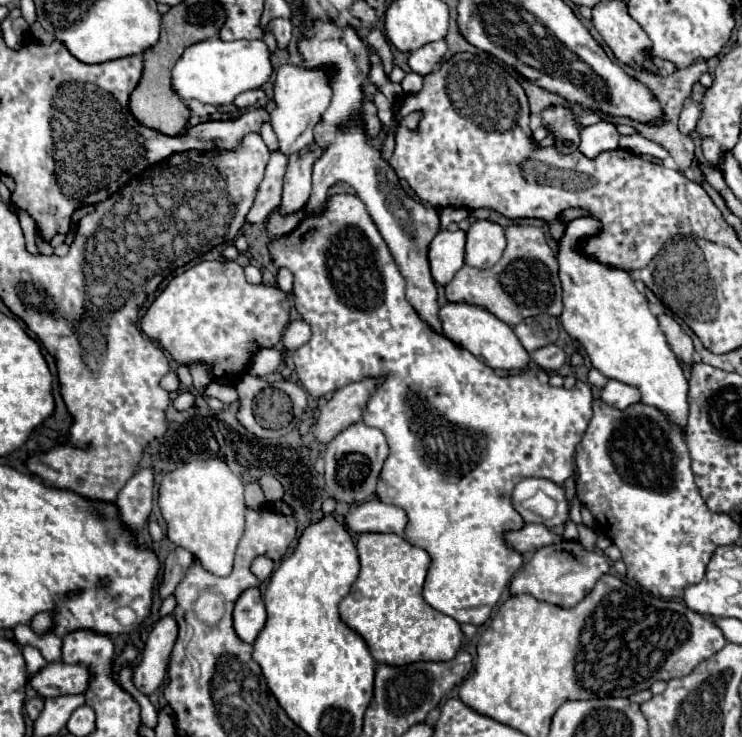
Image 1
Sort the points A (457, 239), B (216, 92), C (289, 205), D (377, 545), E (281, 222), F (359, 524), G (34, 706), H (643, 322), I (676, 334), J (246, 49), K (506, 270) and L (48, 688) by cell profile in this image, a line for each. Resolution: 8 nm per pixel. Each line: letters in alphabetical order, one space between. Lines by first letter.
A
B J
C
D
E
F
G
H
I
K
L

